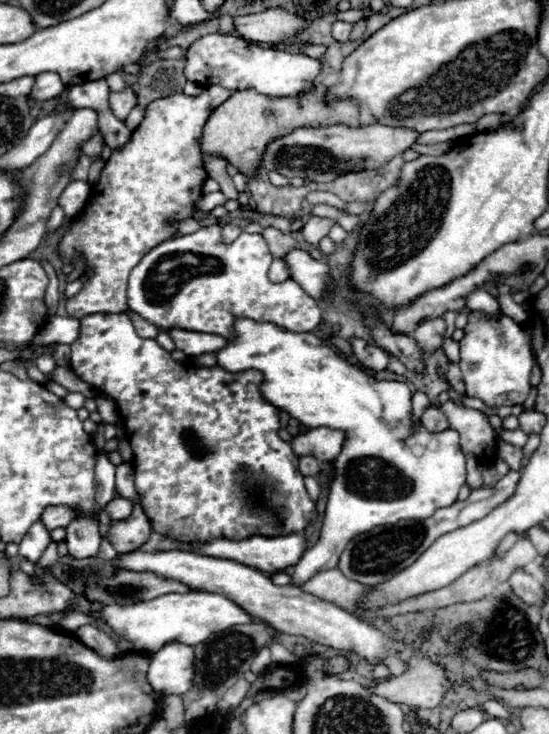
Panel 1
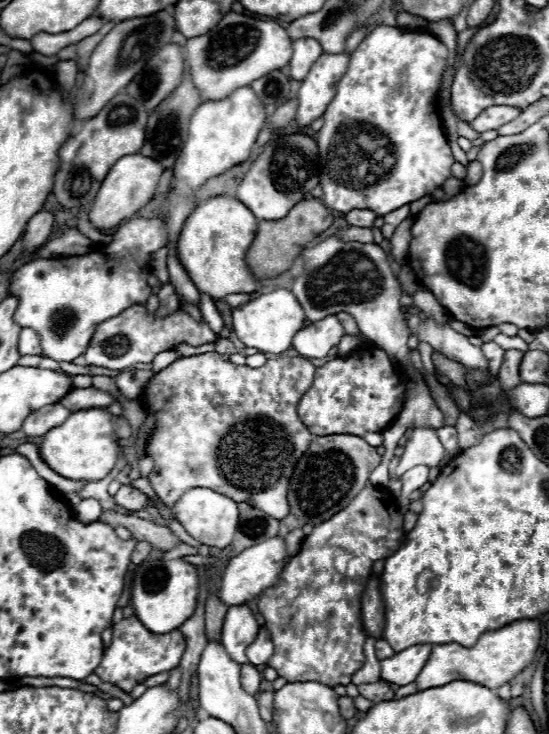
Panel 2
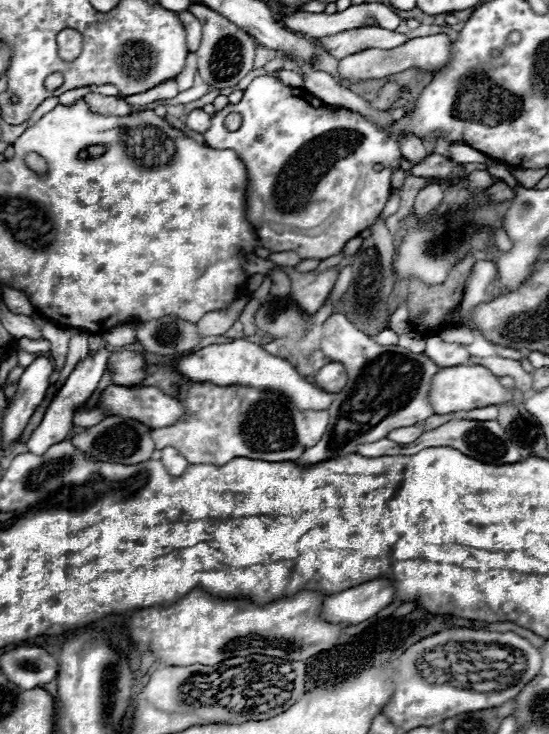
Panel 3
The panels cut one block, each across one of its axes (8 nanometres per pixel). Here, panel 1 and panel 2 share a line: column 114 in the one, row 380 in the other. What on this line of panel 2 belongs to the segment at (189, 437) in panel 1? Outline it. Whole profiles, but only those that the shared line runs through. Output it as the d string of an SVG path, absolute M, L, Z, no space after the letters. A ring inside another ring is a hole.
M358 350L348 358L334 358L316 368L314 384L300 400L298 414L314 436L382 432L402 410L406 386L400 380L398 368L384 350Z

